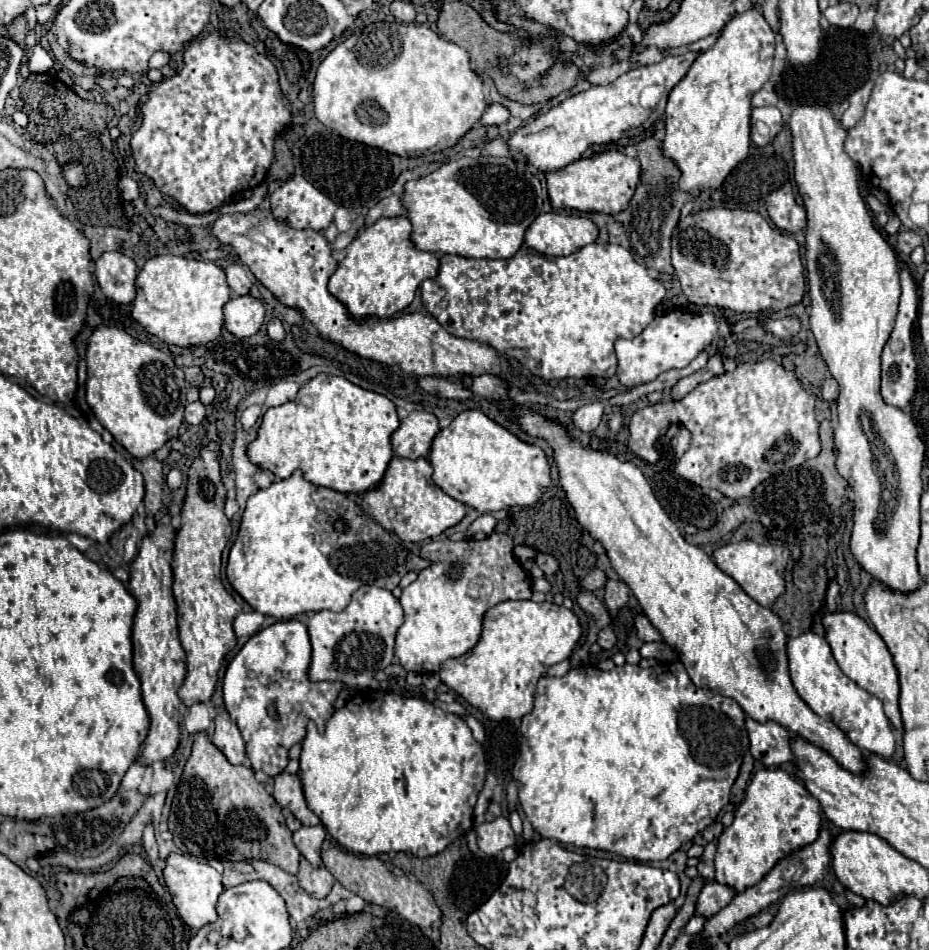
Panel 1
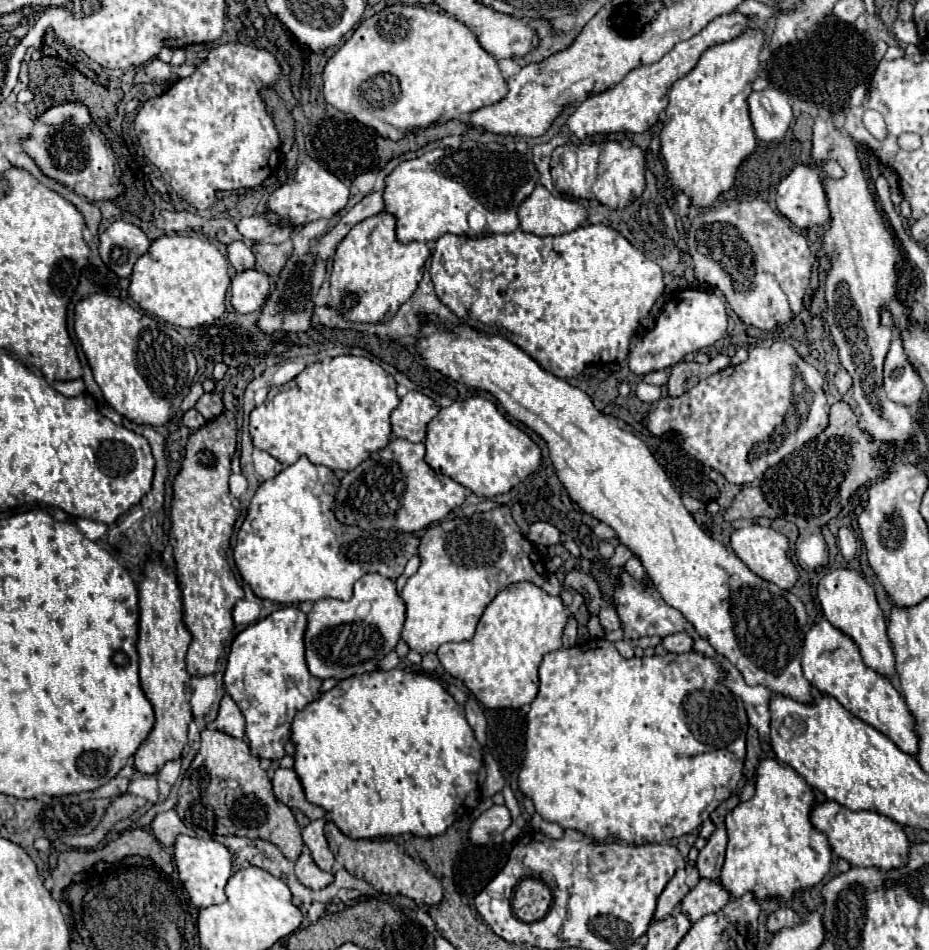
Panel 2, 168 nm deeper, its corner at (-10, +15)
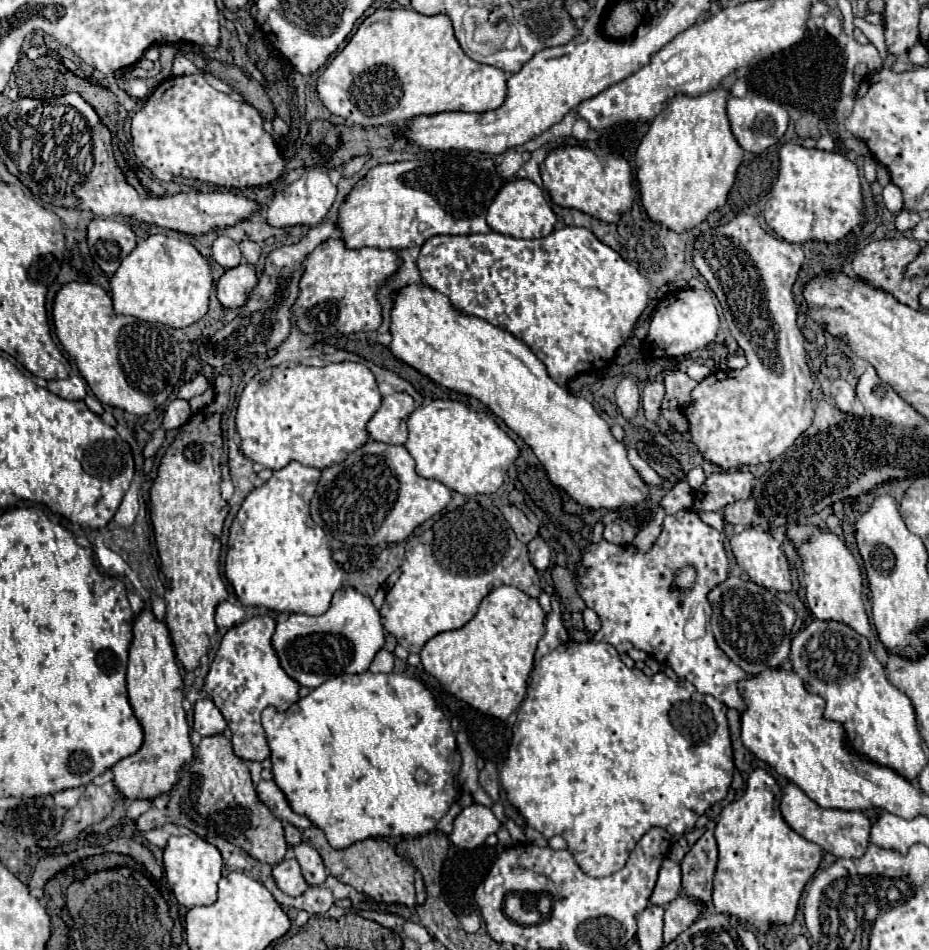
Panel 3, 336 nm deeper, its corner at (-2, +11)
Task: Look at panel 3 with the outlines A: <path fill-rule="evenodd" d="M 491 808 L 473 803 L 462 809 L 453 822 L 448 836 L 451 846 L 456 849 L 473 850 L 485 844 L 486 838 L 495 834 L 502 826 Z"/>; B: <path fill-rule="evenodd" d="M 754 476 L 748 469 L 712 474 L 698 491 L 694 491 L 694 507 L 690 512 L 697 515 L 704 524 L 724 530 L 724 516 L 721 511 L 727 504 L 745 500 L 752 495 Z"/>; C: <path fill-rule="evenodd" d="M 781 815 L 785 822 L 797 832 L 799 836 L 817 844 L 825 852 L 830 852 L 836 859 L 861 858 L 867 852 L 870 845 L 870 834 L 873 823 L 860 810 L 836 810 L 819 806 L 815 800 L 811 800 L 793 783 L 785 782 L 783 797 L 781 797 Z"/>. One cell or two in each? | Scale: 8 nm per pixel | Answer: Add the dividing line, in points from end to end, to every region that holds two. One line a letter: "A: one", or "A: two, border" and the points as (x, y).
A: one
B: two, border (693, 507), (703, 511), (713, 510), (720, 512)
C: one

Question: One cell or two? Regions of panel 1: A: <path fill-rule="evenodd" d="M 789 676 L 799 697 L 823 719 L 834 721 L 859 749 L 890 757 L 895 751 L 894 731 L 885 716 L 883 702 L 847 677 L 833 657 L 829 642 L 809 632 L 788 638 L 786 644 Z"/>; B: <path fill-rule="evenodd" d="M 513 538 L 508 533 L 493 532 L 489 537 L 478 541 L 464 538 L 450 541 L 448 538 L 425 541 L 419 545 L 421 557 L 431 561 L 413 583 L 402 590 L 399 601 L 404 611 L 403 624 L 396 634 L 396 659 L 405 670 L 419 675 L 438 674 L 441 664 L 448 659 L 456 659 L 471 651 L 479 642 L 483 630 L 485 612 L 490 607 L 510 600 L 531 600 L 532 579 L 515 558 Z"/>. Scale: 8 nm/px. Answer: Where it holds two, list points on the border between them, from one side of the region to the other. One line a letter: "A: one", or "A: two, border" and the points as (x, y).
A: one
B: one

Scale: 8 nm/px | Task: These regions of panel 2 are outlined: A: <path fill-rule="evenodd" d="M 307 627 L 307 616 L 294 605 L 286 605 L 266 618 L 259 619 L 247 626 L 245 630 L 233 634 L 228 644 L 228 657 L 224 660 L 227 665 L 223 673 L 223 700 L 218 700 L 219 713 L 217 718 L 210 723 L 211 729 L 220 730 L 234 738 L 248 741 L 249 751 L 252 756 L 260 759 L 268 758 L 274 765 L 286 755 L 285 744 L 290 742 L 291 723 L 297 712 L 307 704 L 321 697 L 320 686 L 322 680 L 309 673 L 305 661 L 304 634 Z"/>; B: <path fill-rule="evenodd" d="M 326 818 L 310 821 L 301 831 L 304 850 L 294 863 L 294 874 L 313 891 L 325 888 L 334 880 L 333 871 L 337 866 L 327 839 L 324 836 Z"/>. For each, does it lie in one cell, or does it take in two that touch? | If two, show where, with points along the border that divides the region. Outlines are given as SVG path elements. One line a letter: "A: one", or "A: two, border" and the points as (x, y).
A: two, border (223, 692), (234, 701), (244, 718), (245, 738)
B: two, border (304, 847), (309, 851), (312, 860), (319, 867), (325, 871), (332, 872)

